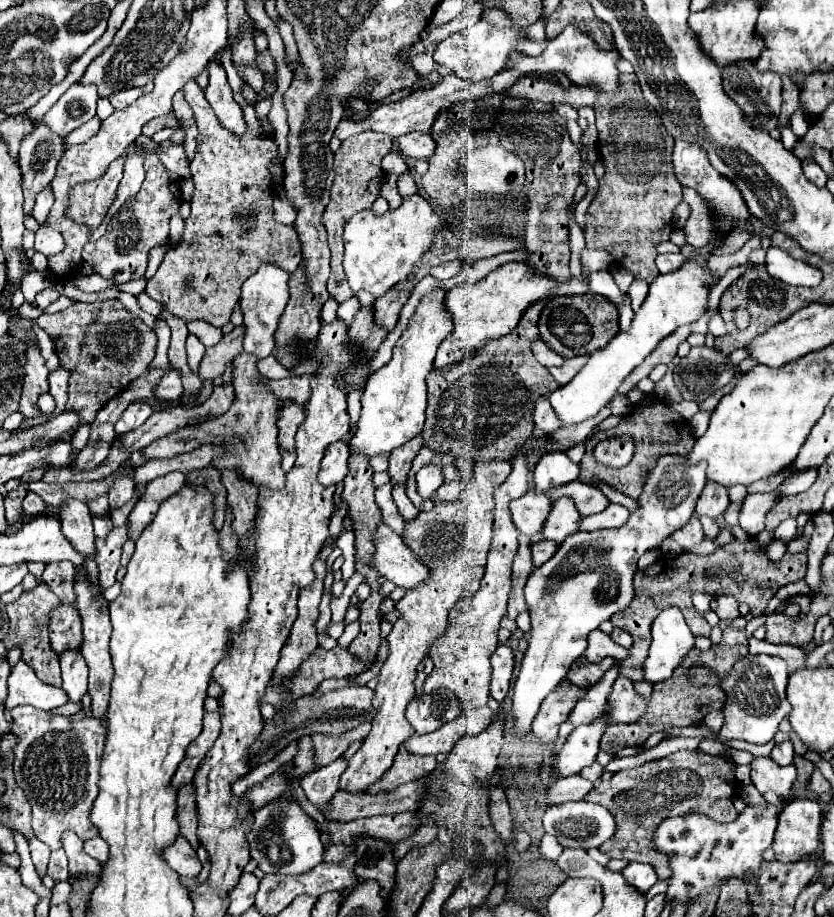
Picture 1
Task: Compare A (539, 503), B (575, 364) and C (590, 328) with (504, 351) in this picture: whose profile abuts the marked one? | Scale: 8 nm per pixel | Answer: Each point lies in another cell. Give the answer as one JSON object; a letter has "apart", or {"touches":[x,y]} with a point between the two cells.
{"A":"apart","B":{"touches":[554,378]},"C":{"touches":[539,318]}}

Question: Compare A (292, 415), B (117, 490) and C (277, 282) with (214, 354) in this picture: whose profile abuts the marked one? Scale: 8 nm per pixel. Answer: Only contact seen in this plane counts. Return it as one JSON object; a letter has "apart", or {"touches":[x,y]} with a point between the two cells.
{"A":"apart","B":"apart","C":{"touches":[244,335]}}

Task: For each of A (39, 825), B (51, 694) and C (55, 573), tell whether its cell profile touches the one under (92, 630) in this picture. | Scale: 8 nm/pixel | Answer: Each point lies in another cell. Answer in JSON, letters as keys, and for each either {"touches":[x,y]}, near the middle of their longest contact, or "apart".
{"A":{"touches":[98,720]},"B":"apart","C":{"touches":[73,589]}}

